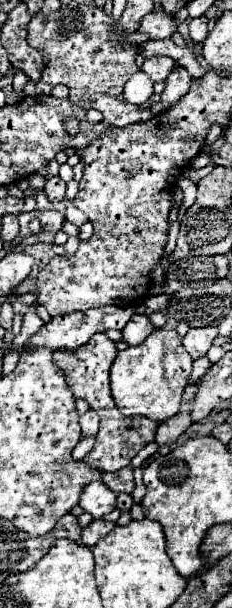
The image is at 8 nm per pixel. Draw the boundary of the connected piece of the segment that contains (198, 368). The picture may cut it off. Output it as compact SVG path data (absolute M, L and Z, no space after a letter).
M202 357L202 359L196 359L196 361L194 361L194 365L192 365L192 375L190 375L190 381L188 381L188 385L196 383L198 375L204 375L208 367L210 367L210 361L208 361L206 357Z

